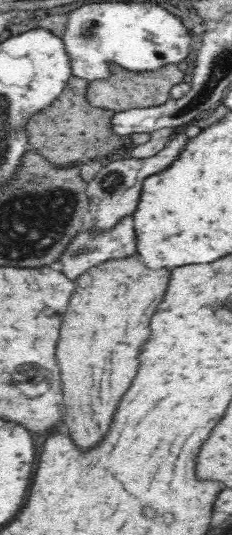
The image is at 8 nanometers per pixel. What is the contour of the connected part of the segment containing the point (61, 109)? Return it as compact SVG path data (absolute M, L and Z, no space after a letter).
M70 78L68 86L66 86L64 94L58 98L58 102L54 106L50 106L48 110L44 110L44 116L38 114L34 118L34 122L30 122L32 132L28 126L32 150L61 168L76 167L89 158L97 157L99 159L104 155L116 154L116 150L126 150L126 138L121 138L118 133L114 132L112 118L117 112L90 106L90 102L86 100L88 86L90 86L90 82L86 82L86 80Z

